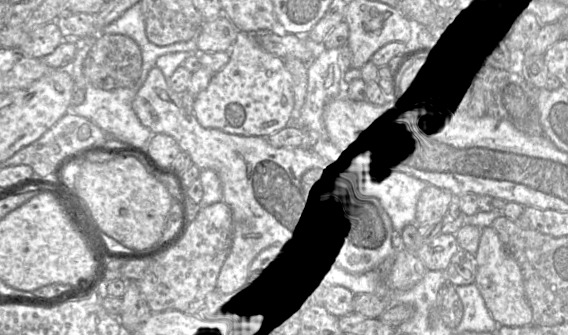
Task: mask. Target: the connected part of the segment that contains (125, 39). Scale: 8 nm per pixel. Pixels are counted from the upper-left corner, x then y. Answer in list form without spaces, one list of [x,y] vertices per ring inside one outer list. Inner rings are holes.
[[[99,34],[83,64],[86,80],[103,90],[133,88],[141,76],[141,71],[142,55],[138,44],[132,38],[121,34]]]

